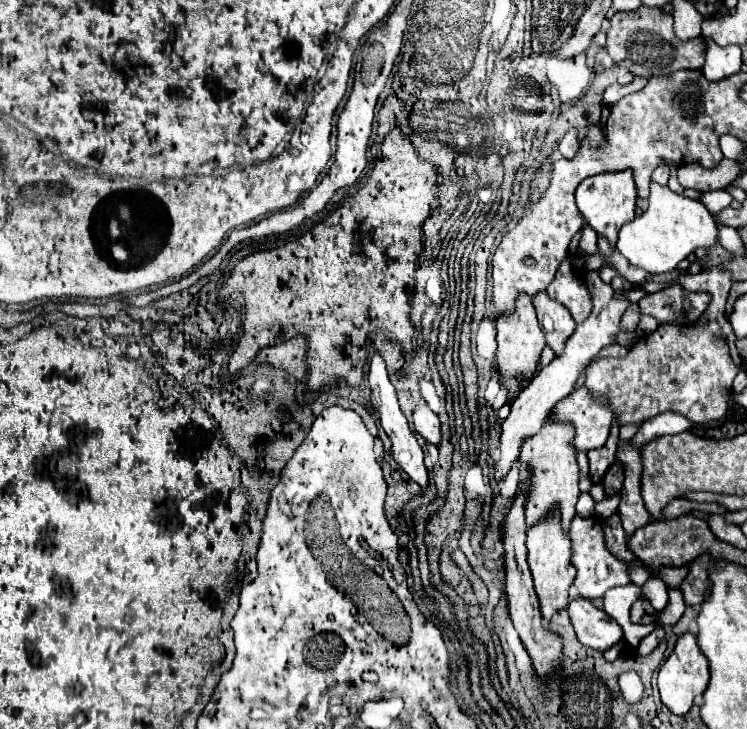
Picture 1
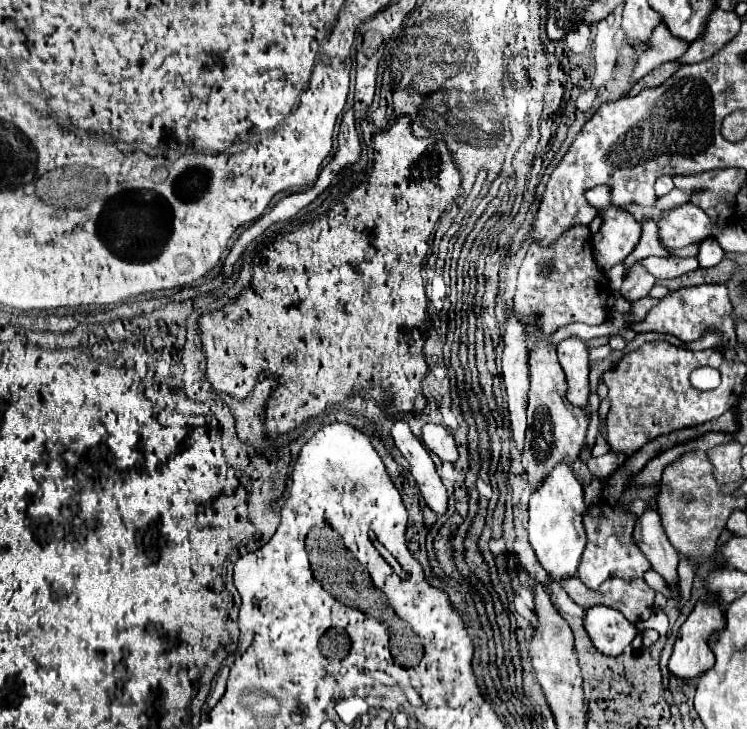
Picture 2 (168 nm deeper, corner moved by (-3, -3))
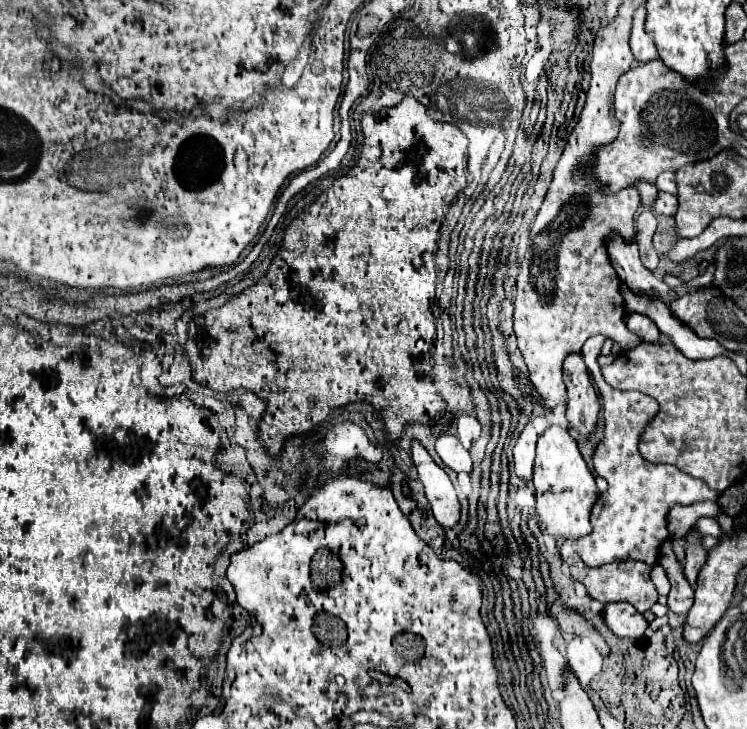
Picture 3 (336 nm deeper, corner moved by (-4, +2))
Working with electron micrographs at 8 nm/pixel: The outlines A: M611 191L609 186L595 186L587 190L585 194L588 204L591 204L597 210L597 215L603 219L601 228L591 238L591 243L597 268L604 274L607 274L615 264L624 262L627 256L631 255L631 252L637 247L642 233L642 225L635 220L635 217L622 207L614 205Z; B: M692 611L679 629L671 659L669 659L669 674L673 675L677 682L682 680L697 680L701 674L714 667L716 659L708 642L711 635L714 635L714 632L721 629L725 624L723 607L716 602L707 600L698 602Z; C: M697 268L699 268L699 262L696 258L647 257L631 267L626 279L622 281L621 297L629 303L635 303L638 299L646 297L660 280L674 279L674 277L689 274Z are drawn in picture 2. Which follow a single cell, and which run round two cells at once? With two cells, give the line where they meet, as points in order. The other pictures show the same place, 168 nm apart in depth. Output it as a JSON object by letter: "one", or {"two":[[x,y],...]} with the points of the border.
{"A":"one","B":"one","C":{"two":[[637,263],[648,271],[658,281]]}}

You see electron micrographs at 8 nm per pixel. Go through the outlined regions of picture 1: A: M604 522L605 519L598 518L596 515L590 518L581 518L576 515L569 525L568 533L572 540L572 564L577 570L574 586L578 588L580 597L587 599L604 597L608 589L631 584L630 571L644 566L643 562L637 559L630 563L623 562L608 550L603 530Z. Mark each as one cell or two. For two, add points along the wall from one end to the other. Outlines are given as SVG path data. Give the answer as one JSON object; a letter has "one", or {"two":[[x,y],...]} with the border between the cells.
{"A":"one"}

